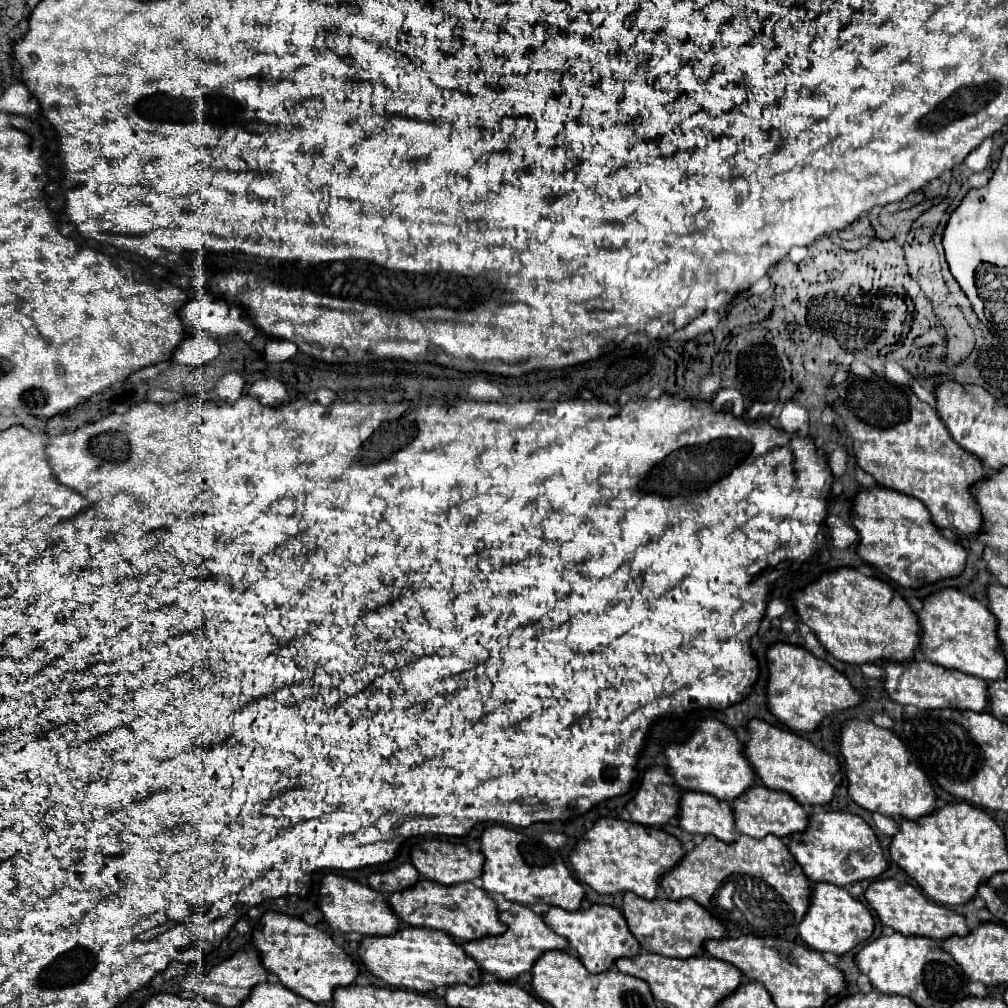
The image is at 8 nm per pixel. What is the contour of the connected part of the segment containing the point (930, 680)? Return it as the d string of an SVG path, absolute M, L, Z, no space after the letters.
M910 661L910 663L882 663L886 671L884 687L888 695L900 705L914 705L918 709L960 709L960 711L988 711L988 683L978 677L970 677L960 671L950 671L930 661Z

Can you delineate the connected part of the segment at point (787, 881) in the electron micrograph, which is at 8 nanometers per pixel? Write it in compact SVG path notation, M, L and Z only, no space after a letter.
M738 835L736 843L732 843L732 845L728 845L720 839L714 839L714 837L706 837L690 853L686 853L682 863L676 865L660 881L662 891L666 893L668 899L672 899L672 901L694 899L696 903L706 907L720 921L724 921L724 907L720 905L718 897L720 897L720 891L726 883L732 885L732 903L734 903L732 909L726 909L726 923L724 923L730 937L756 935L756 937L778 937L778 939L786 939L786 941L796 941L798 939L798 925L802 923L802 919L808 911L808 903L810 903L810 897L812 897L812 883L804 875L802 867L796 865L792 853L788 851L786 843L780 837L766 835L764 839L756 841L752 837Z

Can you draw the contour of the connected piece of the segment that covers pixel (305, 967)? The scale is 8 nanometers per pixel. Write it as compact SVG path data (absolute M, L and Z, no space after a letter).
M268 911L260 919L260 927L254 929L252 941L262 953L264 967L274 973L284 987L312 1003L332 1001L336 987L348 987L358 977L358 963L354 963L354 959L338 947L328 933L304 923L302 919Z

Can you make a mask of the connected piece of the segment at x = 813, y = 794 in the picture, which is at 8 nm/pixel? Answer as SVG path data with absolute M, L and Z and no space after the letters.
M752 719L748 725L750 743L746 745L746 757L750 759L758 781L774 791L786 791L800 805L828 805L836 787L842 783L840 763L834 755L814 747L804 737L774 727L766 721Z

